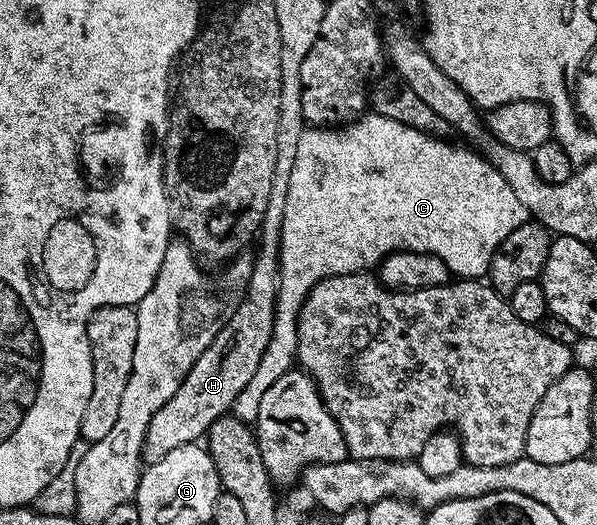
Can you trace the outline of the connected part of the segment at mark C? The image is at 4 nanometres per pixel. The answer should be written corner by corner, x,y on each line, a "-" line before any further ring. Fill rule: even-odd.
371,111
347,122
343,127
305,128
302,139
298,143
298,155
294,155
294,167
290,171
290,187
286,199
286,215
282,219
280,281
276,284
276,310
274,311
272,338
258,363
258,369
254,371
254,379
250,379
250,383
246,383
242,395
238,395
236,400
234,413
241,421
245,423
255,422
258,407
262,403
262,395
266,395
266,390
277,379
282,379
282,375
286,375
289,369
293,368
296,361
296,348
298,347
296,316
300,313
302,303
319,281
334,275
350,275
351,273
371,270
373,267
379,266
385,257
403,249
438,255
438,259
442,259
442,263
446,263
449,274
455,275
457,278
480,279
487,274
492,256
496,253
496,248
502,243
502,239
506,239
506,235
510,235
510,231
514,231
514,227
522,227
522,223
529,220
526,207
522,207
518,195
514,195
514,191
510,191
510,183
506,183
506,179
502,179
502,175
498,175
498,171
489,161
483,160
479,152
467,151
468,153
463,153
458,146
448,144
452,143
438,137
431,137
429,133
420,133
414,127
406,127
394,119
386,119
382,115

